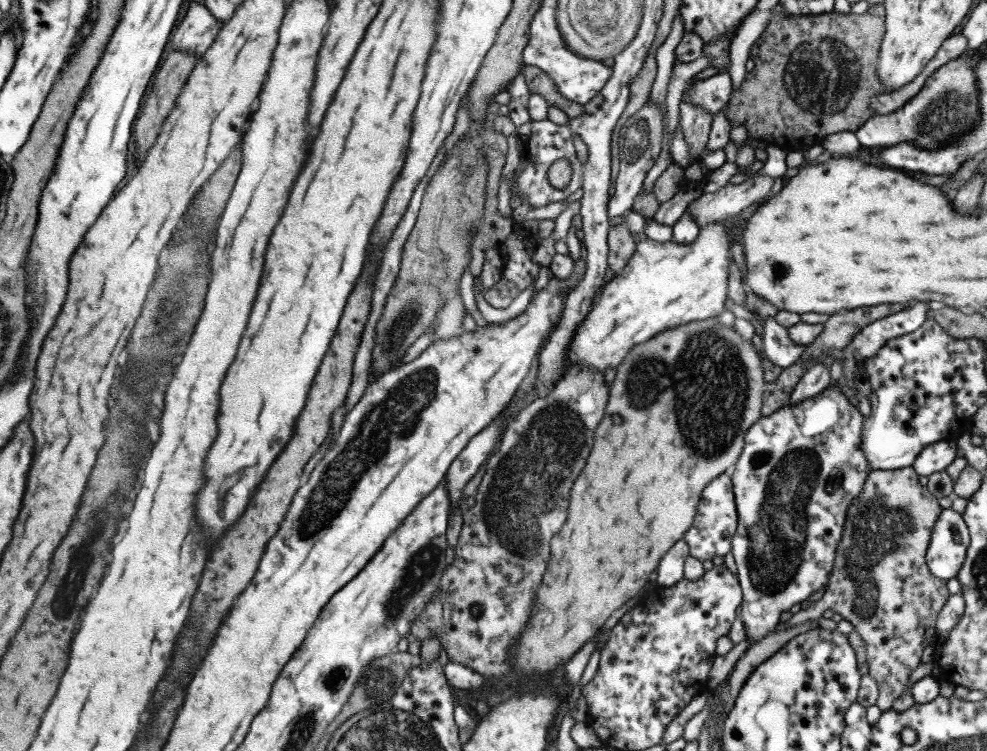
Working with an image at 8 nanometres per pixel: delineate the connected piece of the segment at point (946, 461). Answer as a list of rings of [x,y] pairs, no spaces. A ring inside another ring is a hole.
[[[937,441],[928,444],[917,455],[911,468],[917,476],[929,476],[933,472],[943,471],[957,456],[957,448],[954,443]]]

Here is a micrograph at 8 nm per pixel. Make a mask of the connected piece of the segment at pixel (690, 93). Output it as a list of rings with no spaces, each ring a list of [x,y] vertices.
[[[718,72],[710,77],[697,80],[694,87],[686,90],[684,96],[691,104],[696,104],[714,114],[726,106],[731,91],[730,76],[726,72]]]

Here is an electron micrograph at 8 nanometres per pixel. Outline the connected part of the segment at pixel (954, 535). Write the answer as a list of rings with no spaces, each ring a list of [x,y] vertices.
[[[950,508],[942,509],[926,548],[927,570],[935,578],[953,579],[965,558],[968,542],[969,532],[962,516]]]

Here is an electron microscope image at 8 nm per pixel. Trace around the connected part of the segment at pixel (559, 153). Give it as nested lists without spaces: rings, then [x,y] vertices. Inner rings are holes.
[[[539,120],[525,122],[524,125],[515,127],[514,132],[517,152],[519,152],[519,162],[514,171],[509,175],[517,173],[515,182],[510,189],[510,196],[520,194],[521,203],[530,204],[533,207],[539,208],[550,202],[559,202],[564,200],[582,186],[582,166],[575,157],[573,149],[573,141],[571,141],[570,128],[566,124],[555,124],[550,120]],[[565,158],[571,167],[569,184],[563,189],[553,188],[548,184],[547,169],[552,162]]]

